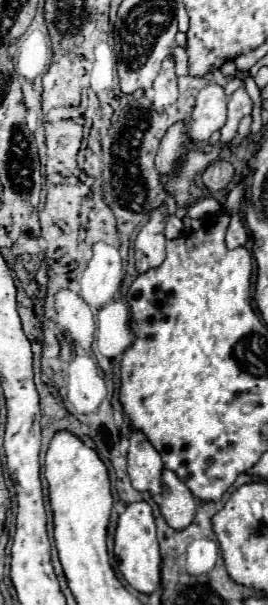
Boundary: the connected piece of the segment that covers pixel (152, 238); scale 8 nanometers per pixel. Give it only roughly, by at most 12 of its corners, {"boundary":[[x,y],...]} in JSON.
{"boundary":[[151,214],[135,240],[137,272],[157,268],[165,260],[167,216]]}

